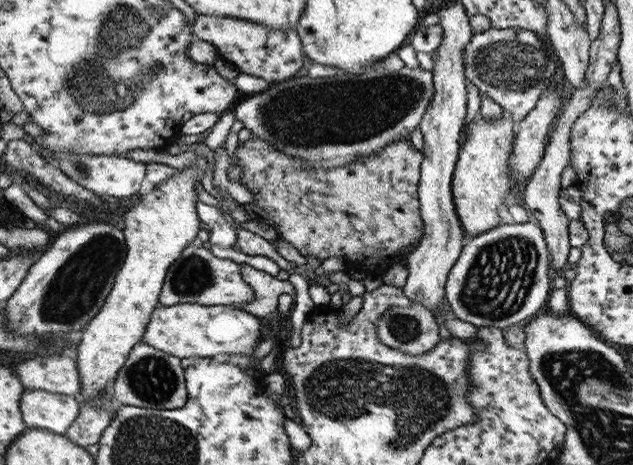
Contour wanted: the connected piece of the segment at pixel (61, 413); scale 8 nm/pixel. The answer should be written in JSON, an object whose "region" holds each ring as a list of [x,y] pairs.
{"region":[[[23,390],[19,399],[19,410],[26,428],[43,429],[59,435],[65,435],[69,424],[77,418],[79,407],[80,404],[75,397],[44,390]]]}

